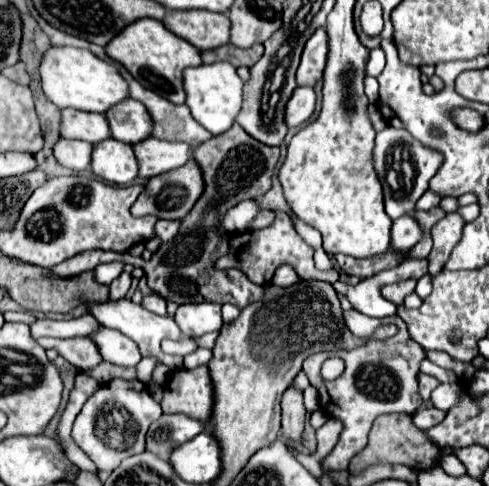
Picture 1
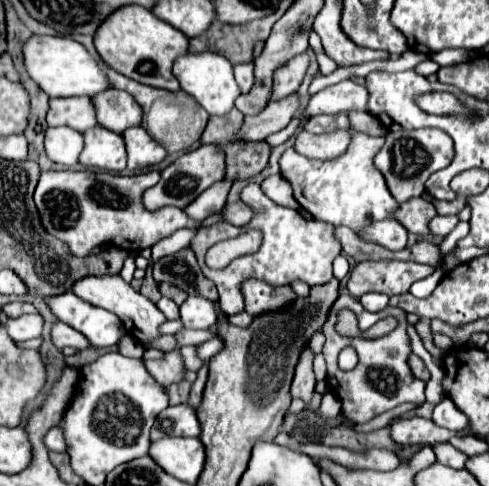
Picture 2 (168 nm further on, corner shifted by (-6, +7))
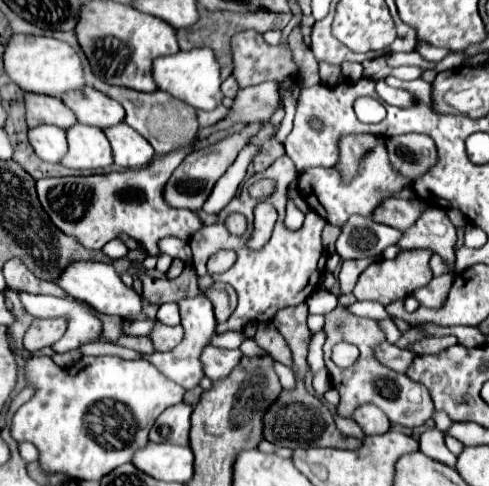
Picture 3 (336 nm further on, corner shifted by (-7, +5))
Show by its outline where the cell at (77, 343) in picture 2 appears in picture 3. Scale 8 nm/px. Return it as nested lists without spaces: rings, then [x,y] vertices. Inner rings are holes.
[[[52,317],[52,319],[34,319],[28,331],[24,333],[24,349],[38,351],[42,347],[50,347],[56,343],[68,327],[66,317]]]

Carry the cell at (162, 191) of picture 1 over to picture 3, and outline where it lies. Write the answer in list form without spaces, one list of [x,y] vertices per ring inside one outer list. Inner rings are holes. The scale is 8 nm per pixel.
[[[250,123],[248,127],[242,129],[242,133],[230,135],[214,145],[208,145],[206,149],[198,149],[192,151],[182,163],[180,167],[172,173],[168,185],[166,185],[166,193],[164,197],[168,199],[168,203],[172,203],[172,207],[182,207],[182,209],[190,209],[190,211],[198,211],[202,209],[202,205],[206,203],[206,199],[212,193],[212,187],[216,185],[216,181],[226,173],[226,169],[234,163],[234,159],[238,157],[240,149],[248,143],[248,139],[252,135],[256,135],[262,129],[262,123]]]

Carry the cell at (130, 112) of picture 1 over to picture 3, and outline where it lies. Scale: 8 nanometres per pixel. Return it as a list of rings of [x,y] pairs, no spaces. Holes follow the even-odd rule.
[[[72,89],[60,95],[62,103],[76,115],[78,123],[94,125],[100,129],[112,127],[124,119],[124,109],[120,109],[120,103],[114,99],[108,99],[108,95],[92,89]]]

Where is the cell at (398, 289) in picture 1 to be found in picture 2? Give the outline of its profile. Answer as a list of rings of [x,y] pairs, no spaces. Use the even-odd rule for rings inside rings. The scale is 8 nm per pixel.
[[[363,261],[359,263],[351,275],[349,275],[349,281],[347,281],[347,289],[353,297],[361,297],[363,293],[369,293],[369,291],[379,291],[379,293],[387,293],[389,297],[391,295],[401,295],[401,293],[407,293],[411,283],[413,281],[419,281],[419,279],[425,279],[433,273],[435,269],[431,265],[421,265],[421,263],[415,263],[415,261],[377,261],[373,267],[371,267],[371,261]]]

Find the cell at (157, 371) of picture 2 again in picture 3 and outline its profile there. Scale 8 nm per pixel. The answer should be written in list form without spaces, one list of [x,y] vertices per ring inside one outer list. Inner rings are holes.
[[[196,295],[196,297],[190,297],[190,299],[180,299],[178,301],[178,307],[180,307],[182,327],[184,327],[184,339],[182,339],[182,343],[178,343],[178,346],[174,347],[172,351],[155,352],[150,353],[150,355],[142,355],[142,357],[148,359],[168,379],[176,381],[184,389],[194,389],[194,387],[200,385],[200,381],[204,377],[204,369],[202,369],[202,363],[200,363],[200,355],[202,355],[204,347],[210,345],[210,339],[212,339],[214,329],[216,329],[216,319],[214,319],[212,303],[204,295]]]

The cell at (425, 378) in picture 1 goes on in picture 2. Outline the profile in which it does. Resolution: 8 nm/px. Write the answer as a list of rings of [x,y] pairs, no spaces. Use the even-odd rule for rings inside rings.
[[[411,355],[411,357],[409,357],[409,365],[411,365],[411,371],[413,371],[413,375],[415,375],[417,379],[421,379],[421,381],[425,381],[425,383],[431,379],[429,369],[425,367],[425,363],[423,363],[417,355]]]

